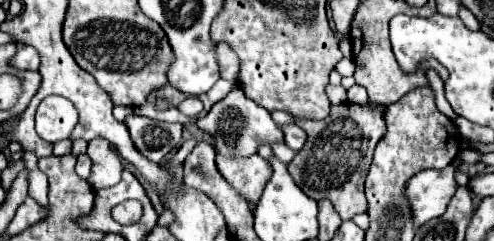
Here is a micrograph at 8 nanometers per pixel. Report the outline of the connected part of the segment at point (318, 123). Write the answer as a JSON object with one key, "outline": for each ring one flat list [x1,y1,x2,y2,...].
{"outline":[[338,104,330,108,328,118,294,118,294,122,308,134,306,144,288,164,288,172,300,190,312,200,330,200,342,220,352,220,356,214,368,210,364,196,364,178,372,164,372,154,376,142,384,136,386,124,382,118,382,108,370,110,360,104]]}

